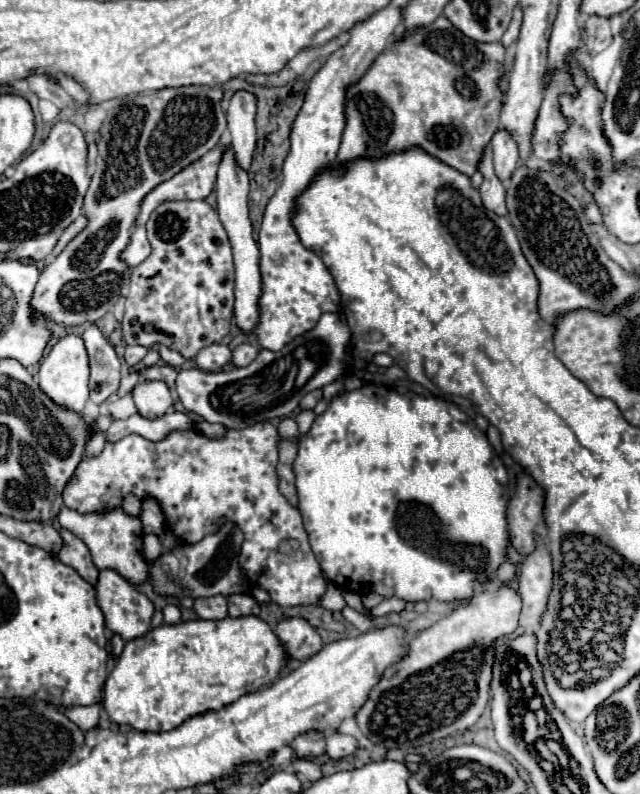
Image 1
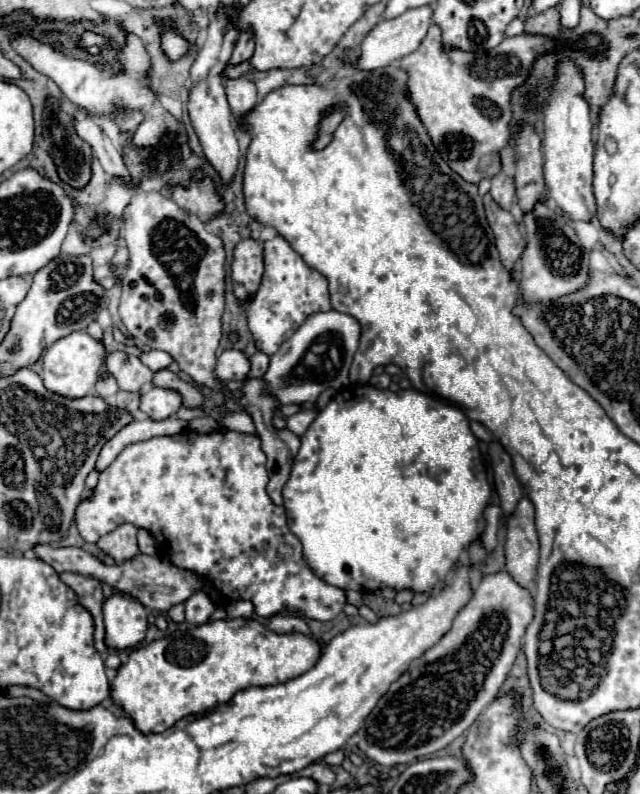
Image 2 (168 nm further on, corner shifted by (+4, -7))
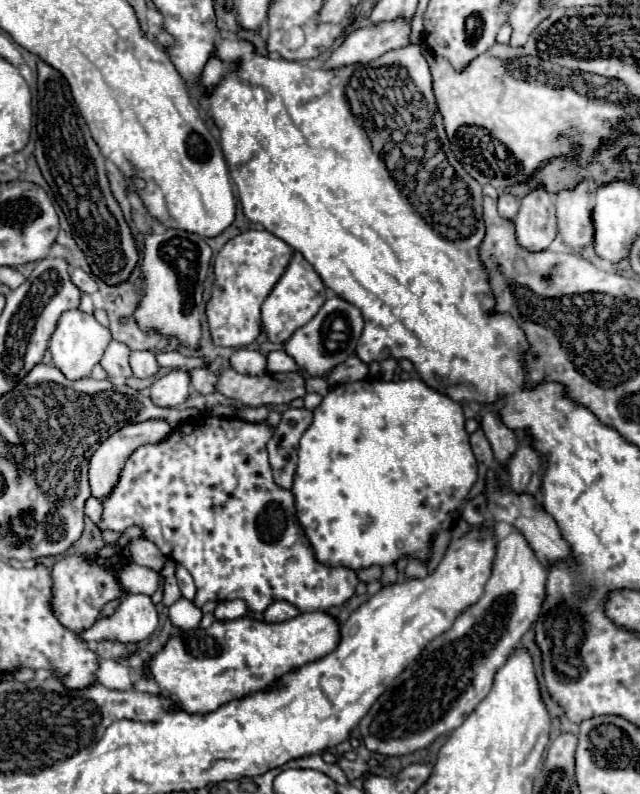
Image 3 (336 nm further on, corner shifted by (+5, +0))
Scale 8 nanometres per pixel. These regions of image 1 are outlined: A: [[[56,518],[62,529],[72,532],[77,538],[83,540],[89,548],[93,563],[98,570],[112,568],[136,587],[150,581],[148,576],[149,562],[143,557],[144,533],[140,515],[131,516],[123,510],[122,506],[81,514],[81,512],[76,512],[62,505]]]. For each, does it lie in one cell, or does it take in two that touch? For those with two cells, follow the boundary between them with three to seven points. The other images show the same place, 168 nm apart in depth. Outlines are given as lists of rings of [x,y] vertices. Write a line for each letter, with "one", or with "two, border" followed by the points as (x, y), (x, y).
A: one

